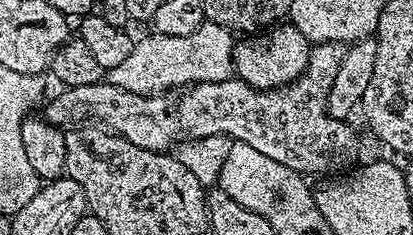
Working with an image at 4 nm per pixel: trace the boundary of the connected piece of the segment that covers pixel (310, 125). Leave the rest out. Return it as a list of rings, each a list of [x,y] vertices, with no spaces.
[[[316,43],[311,46],[310,56],[308,57],[308,65],[304,69],[304,73],[298,79],[292,83],[287,83],[285,87],[279,87],[277,89],[259,89],[256,87],[249,87],[244,80],[231,77],[226,80],[212,81],[211,83],[193,83],[187,86],[185,90],[181,92],[183,94],[178,100],[174,100],[170,93],[154,94],[154,95],[141,95],[140,93],[132,93],[127,89],[120,88],[119,85],[114,85],[107,81],[101,83],[93,83],[92,85],[76,85],[75,87],[66,87],[62,89],[62,92],[47,105],[46,111],[44,111],[44,118],[53,123],[54,126],[63,129],[69,128],[71,125],[82,125],[87,121],[93,121],[95,124],[101,125],[103,128],[109,129],[114,134],[124,137],[128,141],[132,141],[132,145],[140,145],[144,149],[149,151],[160,151],[163,153],[169,152],[171,148],[179,142],[180,137],[183,140],[195,140],[206,138],[209,135],[226,135],[230,140],[238,140],[244,142],[247,145],[252,145],[253,148],[259,153],[264,153],[267,157],[272,157],[273,160],[278,161],[281,165],[286,165],[290,169],[294,169],[296,173],[305,177],[325,177],[332,176],[335,173],[345,172],[347,169],[353,168],[355,164],[359,162],[358,158],[358,135],[349,126],[351,125],[345,119],[334,119],[330,112],[327,111],[328,97],[332,85],[336,81],[336,73],[340,69],[340,61],[344,54],[343,44],[340,43]]]

